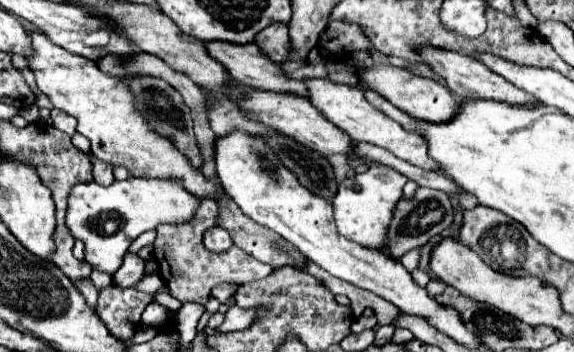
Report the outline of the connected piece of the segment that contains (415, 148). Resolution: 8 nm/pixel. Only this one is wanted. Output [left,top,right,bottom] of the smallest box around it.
[303,77,435,169]

